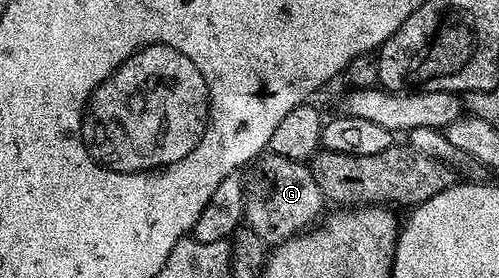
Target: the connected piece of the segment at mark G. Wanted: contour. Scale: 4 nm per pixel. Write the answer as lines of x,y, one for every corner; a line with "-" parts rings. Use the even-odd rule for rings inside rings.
273,153
259,155
245,172
244,192
245,226
254,230
266,245
280,244
307,230
323,214
324,200
320,185
316,185
309,166
296,159
280,157

